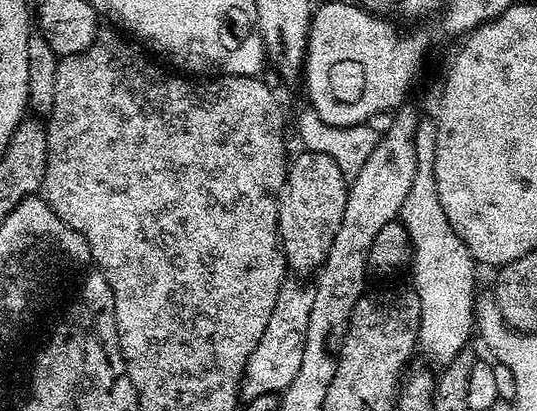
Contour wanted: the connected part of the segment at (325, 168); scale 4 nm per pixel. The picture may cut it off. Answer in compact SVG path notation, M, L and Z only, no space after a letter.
M302 149L297 159L288 163L285 183L277 198L277 237L285 253L285 265L290 271L312 275L325 260L325 254L339 232L343 208L347 208L349 182L339 172L339 164L323 152Z

